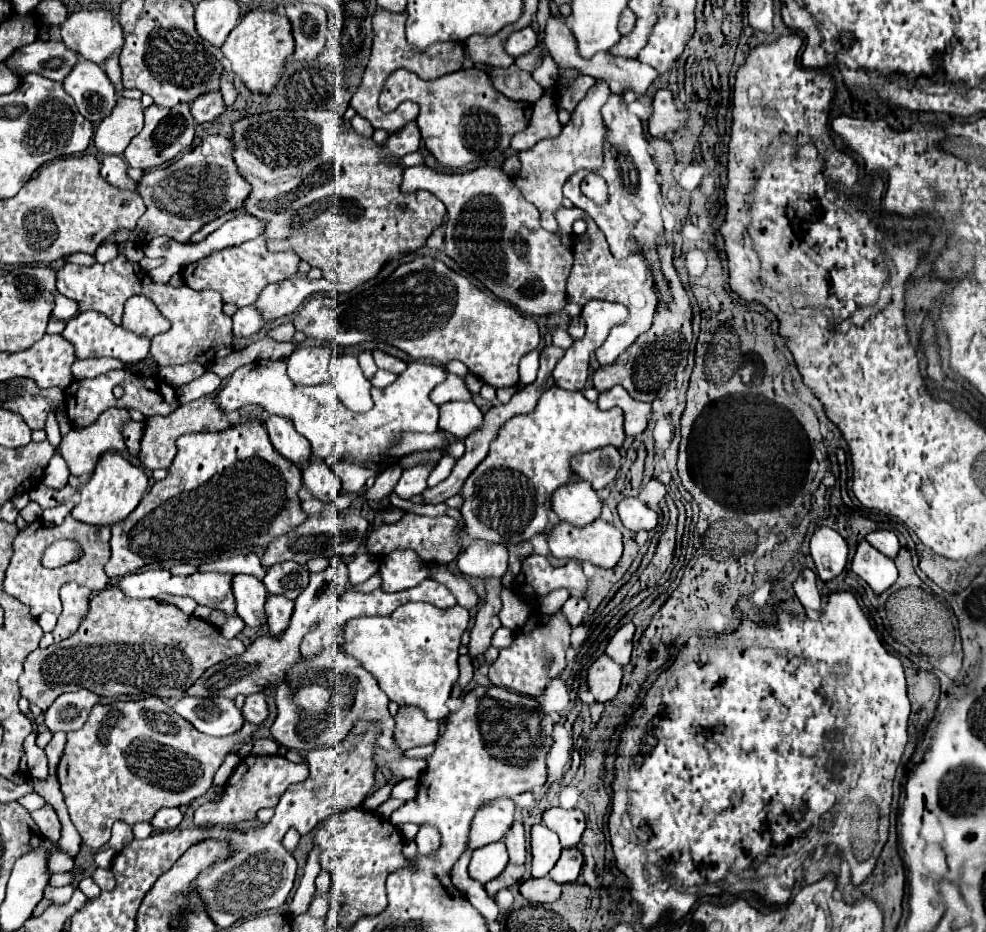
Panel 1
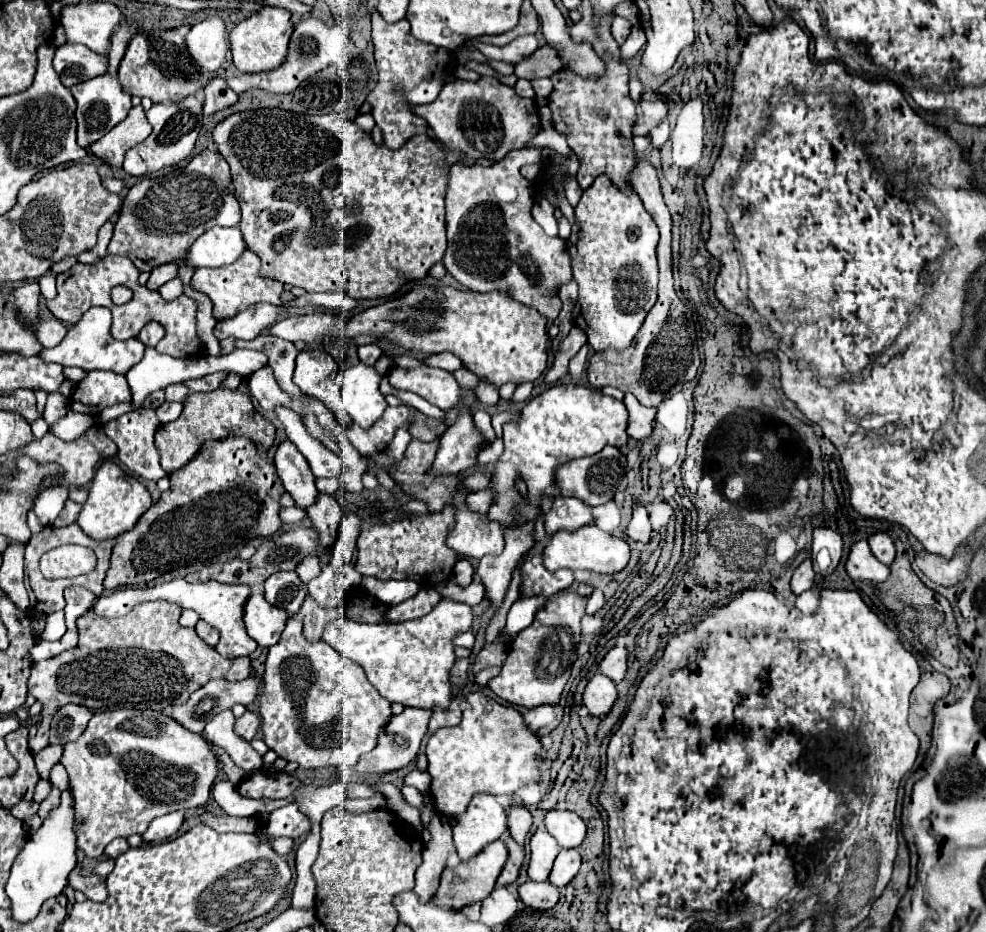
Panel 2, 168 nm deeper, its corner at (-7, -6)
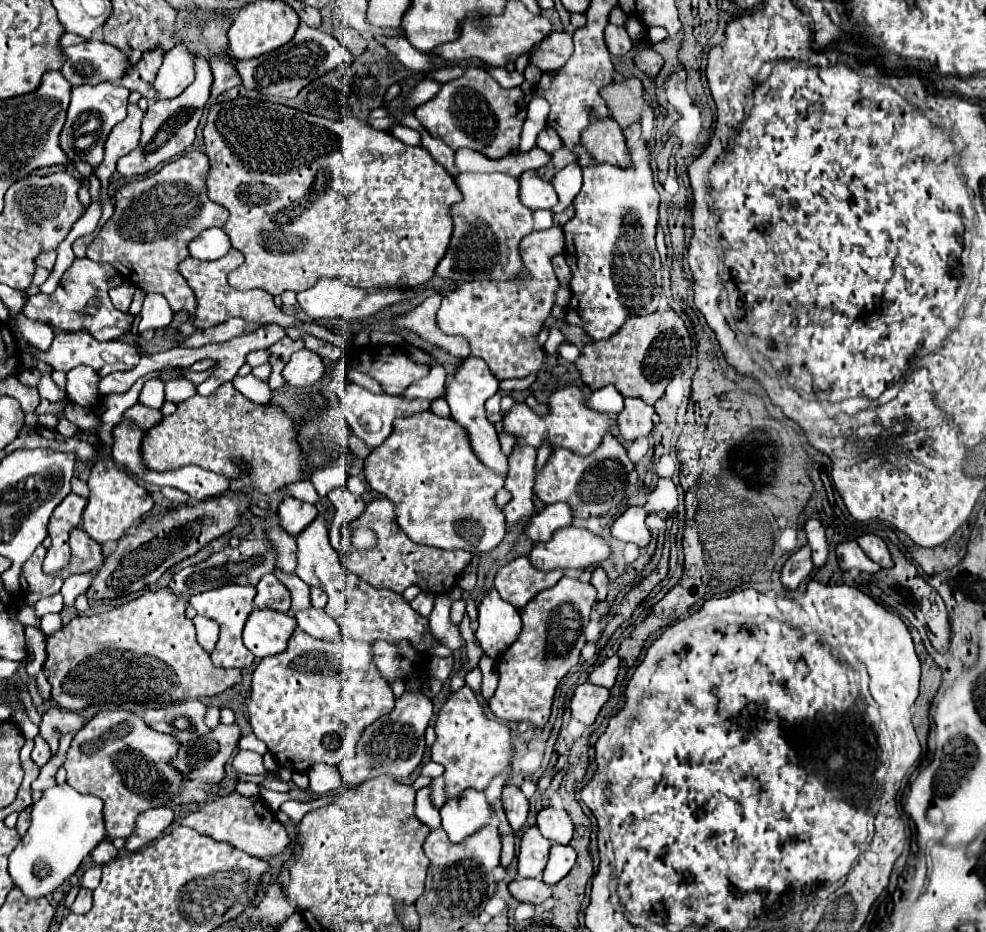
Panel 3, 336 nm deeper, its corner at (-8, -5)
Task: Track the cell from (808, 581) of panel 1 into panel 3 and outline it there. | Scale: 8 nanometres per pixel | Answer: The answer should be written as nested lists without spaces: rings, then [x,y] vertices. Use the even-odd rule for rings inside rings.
[[[804,545],[794,555],[790,555],[782,567],[782,585],[790,591],[798,589],[798,585],[812,573],[814,565],[810,559],[810,547]]]

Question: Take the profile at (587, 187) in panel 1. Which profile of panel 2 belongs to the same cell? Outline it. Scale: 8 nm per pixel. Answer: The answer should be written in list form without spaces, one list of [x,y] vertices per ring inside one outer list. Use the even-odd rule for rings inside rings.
[[[605,174],[583,192],[575,206],[577,222],[567,240],[573,262],[573,278],[579,284],[579,298],[573,320],[585,330],[595,352],[605,348],[625,350],[645,322],[647,312],[657,302],[657,242],[659,230],[643,208],[637,194],[613,186]]]

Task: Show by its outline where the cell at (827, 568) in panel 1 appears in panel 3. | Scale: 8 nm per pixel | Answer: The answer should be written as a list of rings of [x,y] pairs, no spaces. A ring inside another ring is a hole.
[[[808,519],[804,525],[804,531],[808,537],[808,545],[812,549],[814,567],[822,567],[826,563],[826,557],[828,557],[828,541],[824,535],[824,527],[818,519]]]

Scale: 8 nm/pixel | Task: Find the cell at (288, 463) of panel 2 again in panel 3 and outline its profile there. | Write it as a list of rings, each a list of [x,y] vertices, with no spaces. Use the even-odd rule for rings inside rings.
[[[292,497],[282,499],[282,503],[278,507],[280,527],[292,537],[296,537],[302,529],[306,529],[316,519],[316,515],[318,515],[318,511],[316,511],[314,505],[294,501]]]

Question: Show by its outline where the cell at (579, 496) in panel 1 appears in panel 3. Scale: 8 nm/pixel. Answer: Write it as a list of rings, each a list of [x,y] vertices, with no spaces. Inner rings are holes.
[[[552,503],[546,505],[542,511],[538,511],[534,517],[530,517],[524,525],[524,533],[532,541],[548,541],[554,531],[568,527],[572,523],[572,511],[566,503]]]

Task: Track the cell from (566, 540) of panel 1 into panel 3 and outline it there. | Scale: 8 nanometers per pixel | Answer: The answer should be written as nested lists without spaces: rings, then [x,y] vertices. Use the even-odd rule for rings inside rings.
[[[576,527],[554,531],[550,541],[536,543],[528,555],[530,563],[540,571],[586,569],[608,557],[610,547],[602,537]]]

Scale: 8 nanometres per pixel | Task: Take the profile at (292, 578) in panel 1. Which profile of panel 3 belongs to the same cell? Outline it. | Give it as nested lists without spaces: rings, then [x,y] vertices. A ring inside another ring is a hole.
[[[264,575],[260,579],[260,583],[256,585],[258,593],[254,599],[256,609],[274,609],[274,611],[282,611],[288,613],[290,611],[290,591],[272,575]]]

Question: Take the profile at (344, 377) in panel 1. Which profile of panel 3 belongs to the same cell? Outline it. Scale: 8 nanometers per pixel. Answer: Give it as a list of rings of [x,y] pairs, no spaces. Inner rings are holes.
[[[350,383],[348,387],[342,387],[336,391],[338,397],[338,405],[344,413],[344,419],[348,421],[350,429],[354,431],[354,435],[358,439],[362,439],[368,447],[378,447],[384,443],[384,439],[390,435],[392,431],[392,421],[396,417],[408,417],[414,415],[418,411],[428,411],[430,409],[430,401],[424,399],[406,399],[400,395],[386,395],[386,393],[370,393],[368,389]]]

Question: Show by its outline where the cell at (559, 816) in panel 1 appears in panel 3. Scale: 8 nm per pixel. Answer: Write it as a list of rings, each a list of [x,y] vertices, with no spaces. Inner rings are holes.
[[[556,807],[542,809],[536,817],[536,825],[538,825],[540,833],[546,839],[550,839],[552,843],[568,845],[574,835],[574,825],[564,809],[556,809]]]

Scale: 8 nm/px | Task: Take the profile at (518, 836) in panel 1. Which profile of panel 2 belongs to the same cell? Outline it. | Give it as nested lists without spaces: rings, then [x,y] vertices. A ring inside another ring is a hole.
[[[511,808],[507,812],[509,816],[509,832],[511,832],[511,838],[519,844],[519,846],[525,846],[525,836],[531,828],[531,814],[527,808]]]

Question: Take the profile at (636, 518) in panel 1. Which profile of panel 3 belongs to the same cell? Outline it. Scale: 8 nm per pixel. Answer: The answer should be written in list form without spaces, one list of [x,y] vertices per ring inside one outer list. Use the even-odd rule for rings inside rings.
[[[628,507],[612,523],[612,535],[620,541],[632,541],[638,547],[646,547],[650,543],[650,531],[644,519],[646,519],[646,513],[642,507]]]

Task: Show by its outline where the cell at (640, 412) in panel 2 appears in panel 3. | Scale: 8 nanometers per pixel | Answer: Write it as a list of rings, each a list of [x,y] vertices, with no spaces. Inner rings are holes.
[[[624,399],[624,409],[618,413],[618,431],[626,441],[634,441],[640,435],[652,431],[654,407],[646,405],[640,399]]]

